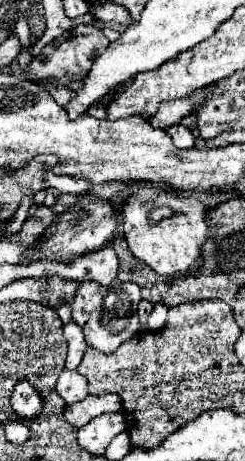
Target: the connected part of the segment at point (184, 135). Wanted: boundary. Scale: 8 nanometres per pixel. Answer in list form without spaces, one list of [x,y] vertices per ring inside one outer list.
[[[185,125],[169,127],[169,137],[173,139],[173,145],[179,149],[189,149],[195,145],[195,137],[193,137],[191,129],[187,129]]]

